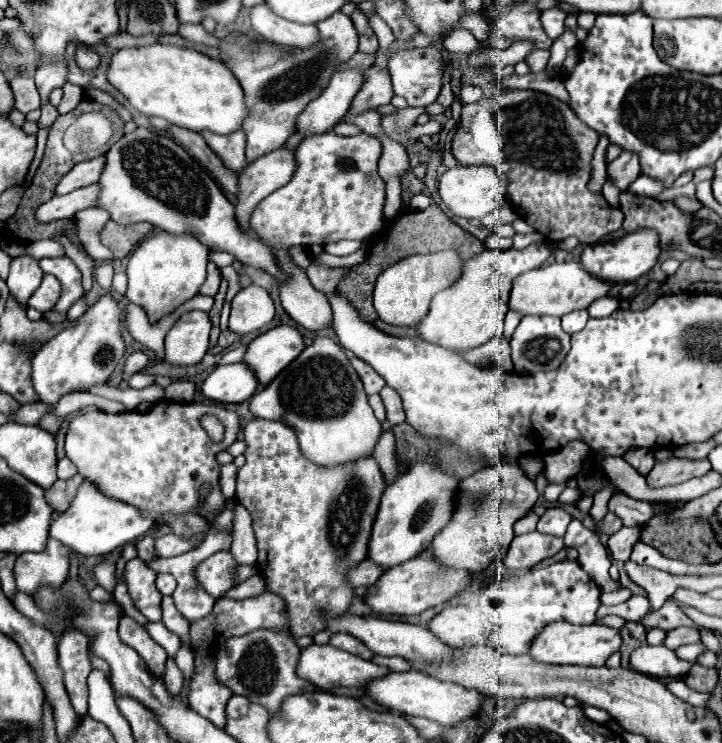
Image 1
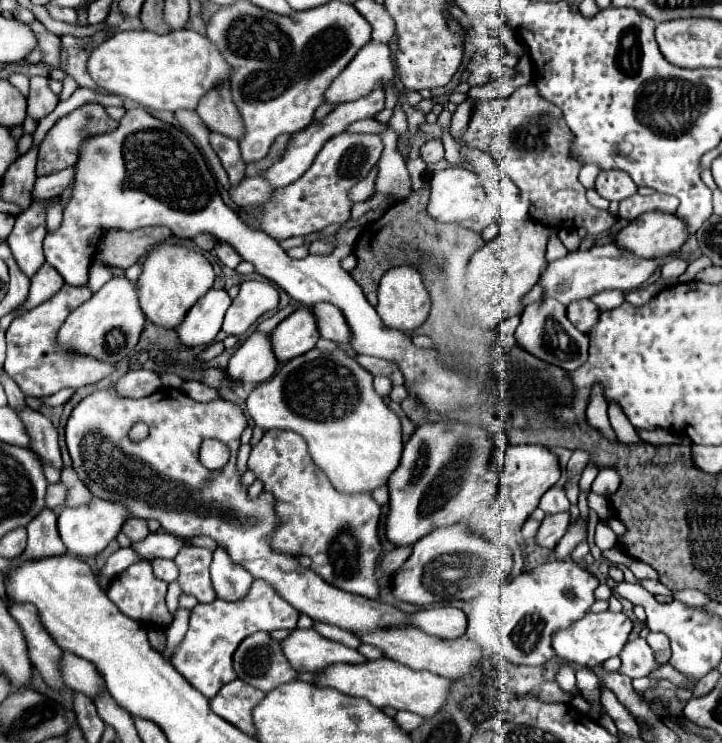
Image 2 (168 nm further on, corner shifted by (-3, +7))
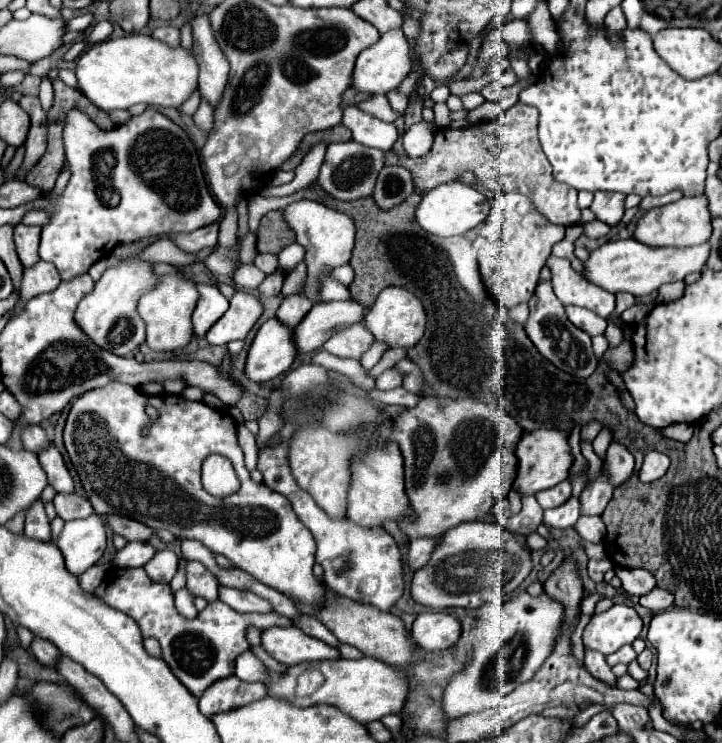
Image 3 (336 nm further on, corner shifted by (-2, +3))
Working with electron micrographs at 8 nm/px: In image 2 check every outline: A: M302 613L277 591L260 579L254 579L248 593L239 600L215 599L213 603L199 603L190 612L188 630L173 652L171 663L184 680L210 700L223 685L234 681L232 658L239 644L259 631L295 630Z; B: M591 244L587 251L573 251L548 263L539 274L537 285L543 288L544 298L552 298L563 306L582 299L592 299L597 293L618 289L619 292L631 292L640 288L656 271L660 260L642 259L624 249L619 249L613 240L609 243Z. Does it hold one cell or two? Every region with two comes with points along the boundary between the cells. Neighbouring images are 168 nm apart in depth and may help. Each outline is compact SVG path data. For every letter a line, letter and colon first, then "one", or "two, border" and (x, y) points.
A: one
B: one

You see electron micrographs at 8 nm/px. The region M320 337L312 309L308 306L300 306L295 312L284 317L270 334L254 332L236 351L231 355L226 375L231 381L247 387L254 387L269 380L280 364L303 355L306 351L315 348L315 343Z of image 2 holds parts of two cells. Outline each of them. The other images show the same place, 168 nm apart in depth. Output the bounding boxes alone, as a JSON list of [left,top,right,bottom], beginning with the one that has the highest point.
[[269,306,319,365],[224,332,278,388]]

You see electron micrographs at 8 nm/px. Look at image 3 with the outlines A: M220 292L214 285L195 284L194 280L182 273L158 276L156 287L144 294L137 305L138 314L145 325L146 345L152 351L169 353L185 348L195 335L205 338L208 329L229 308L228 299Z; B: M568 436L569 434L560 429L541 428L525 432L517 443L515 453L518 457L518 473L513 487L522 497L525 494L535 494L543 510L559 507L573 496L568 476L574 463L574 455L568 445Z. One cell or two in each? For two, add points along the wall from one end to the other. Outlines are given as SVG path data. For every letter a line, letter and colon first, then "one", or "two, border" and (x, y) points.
A: two, border (196, 284), (198, 297), (191, 314), (194, 336)
B: two, border (567, 479), (565, 478), (550, 488), (543, 488), (534, 493)

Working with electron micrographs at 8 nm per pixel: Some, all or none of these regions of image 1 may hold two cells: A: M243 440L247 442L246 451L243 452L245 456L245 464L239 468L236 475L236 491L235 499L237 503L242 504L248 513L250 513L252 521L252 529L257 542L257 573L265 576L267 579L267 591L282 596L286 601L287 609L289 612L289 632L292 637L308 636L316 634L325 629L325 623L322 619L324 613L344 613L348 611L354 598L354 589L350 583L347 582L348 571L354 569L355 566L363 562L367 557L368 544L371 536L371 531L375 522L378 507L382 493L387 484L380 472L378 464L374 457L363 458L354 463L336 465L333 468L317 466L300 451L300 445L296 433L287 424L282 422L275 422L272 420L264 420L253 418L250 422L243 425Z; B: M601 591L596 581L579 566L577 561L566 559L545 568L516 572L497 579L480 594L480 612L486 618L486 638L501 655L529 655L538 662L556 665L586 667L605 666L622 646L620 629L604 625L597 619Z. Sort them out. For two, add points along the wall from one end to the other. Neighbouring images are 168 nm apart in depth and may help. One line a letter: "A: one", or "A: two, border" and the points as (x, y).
A: one
B: two, border (598, 621), (582, 624), (565, 620), (551, 621), (531, 641), (529, 654)

